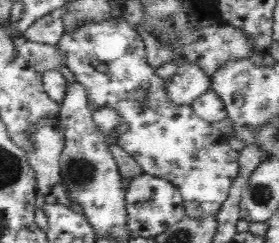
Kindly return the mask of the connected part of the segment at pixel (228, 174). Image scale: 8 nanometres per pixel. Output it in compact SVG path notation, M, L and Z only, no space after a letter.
M124 17L84 22L76 30L64 32L57 45L64 53L66 66L82 85L89 104L114 109L118 115L122 115L123 122L128 124L128 130L119 136L117 145L133 156L144 173L165 178L176 185L182 195L186 215L199 219L199 216L218 214L222 203L228 198L233 180L238 176L239 151L228 144L228 136L215 128L214 124L202 120L191 105L179 106L169 102L168 83L148 65L144 41Z

